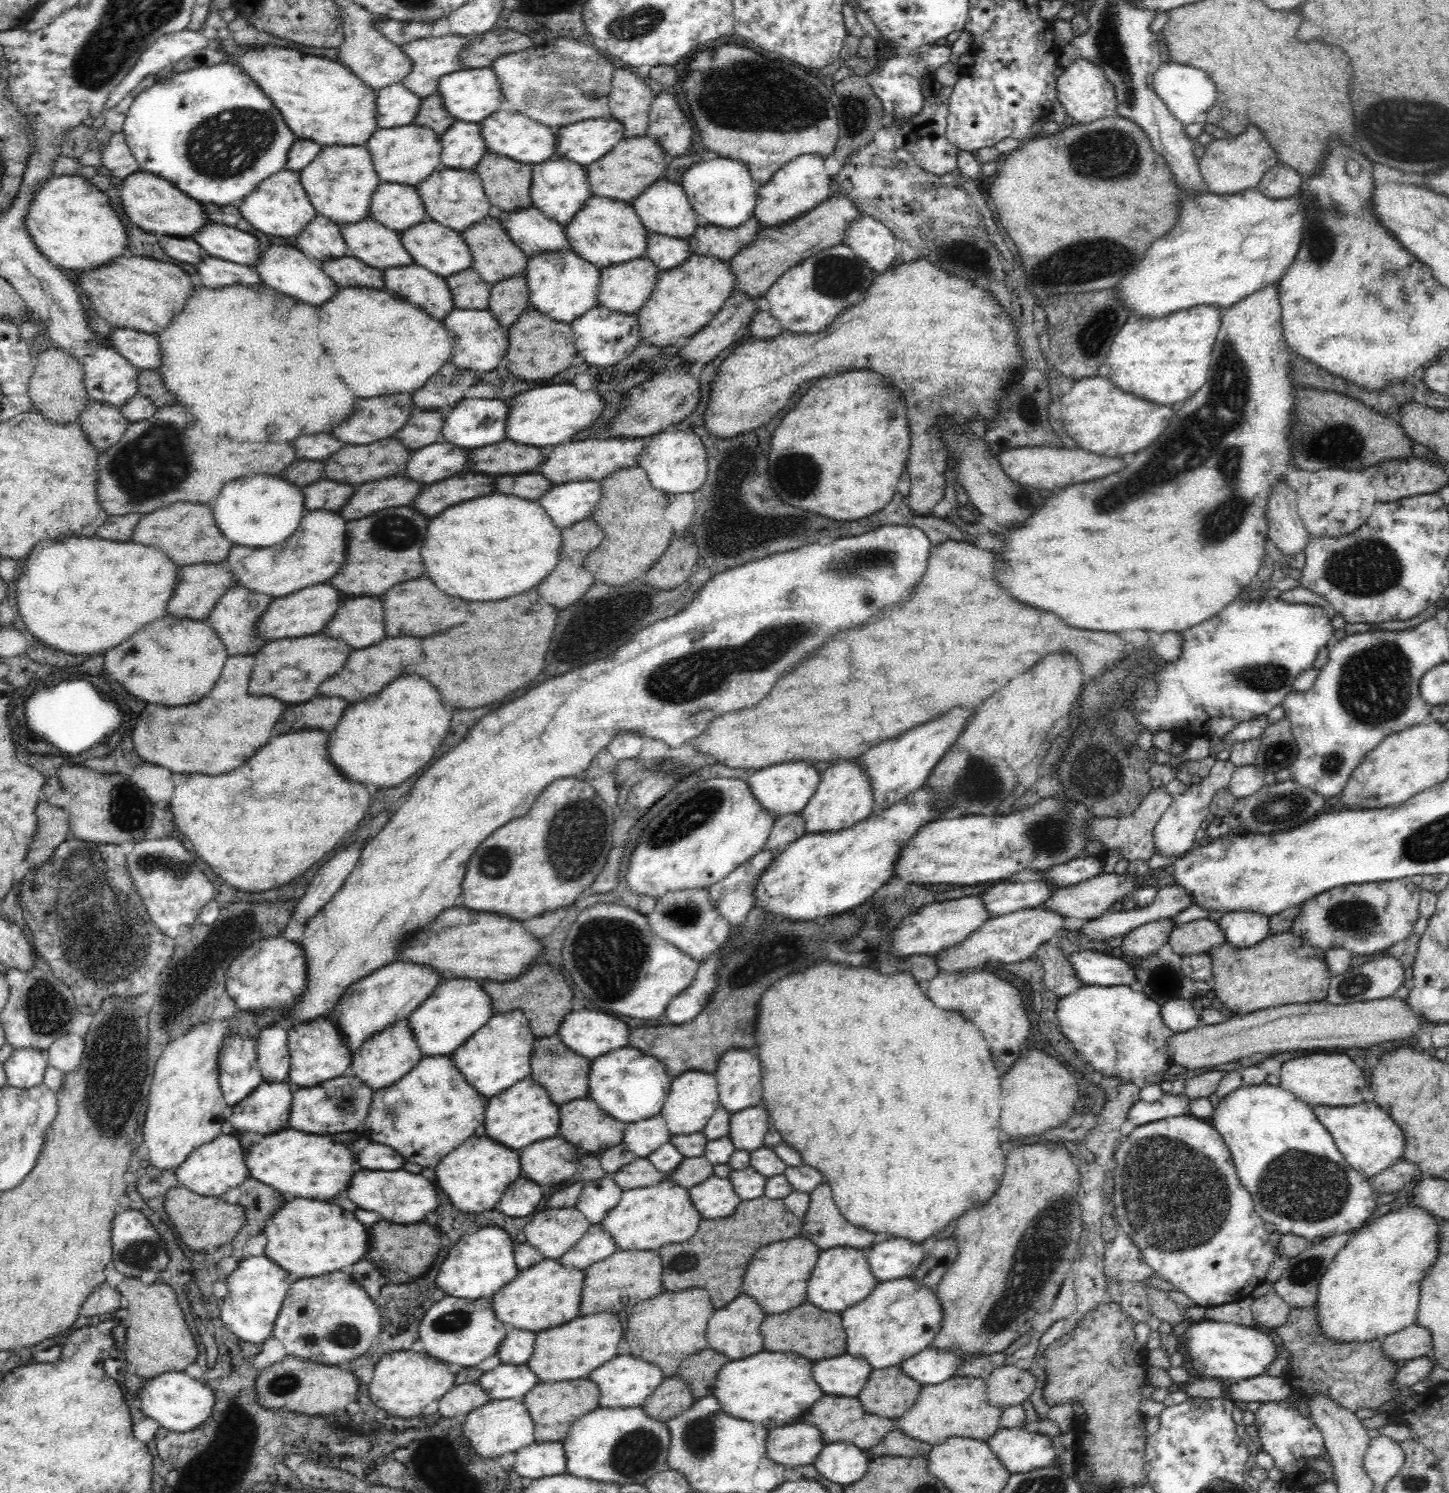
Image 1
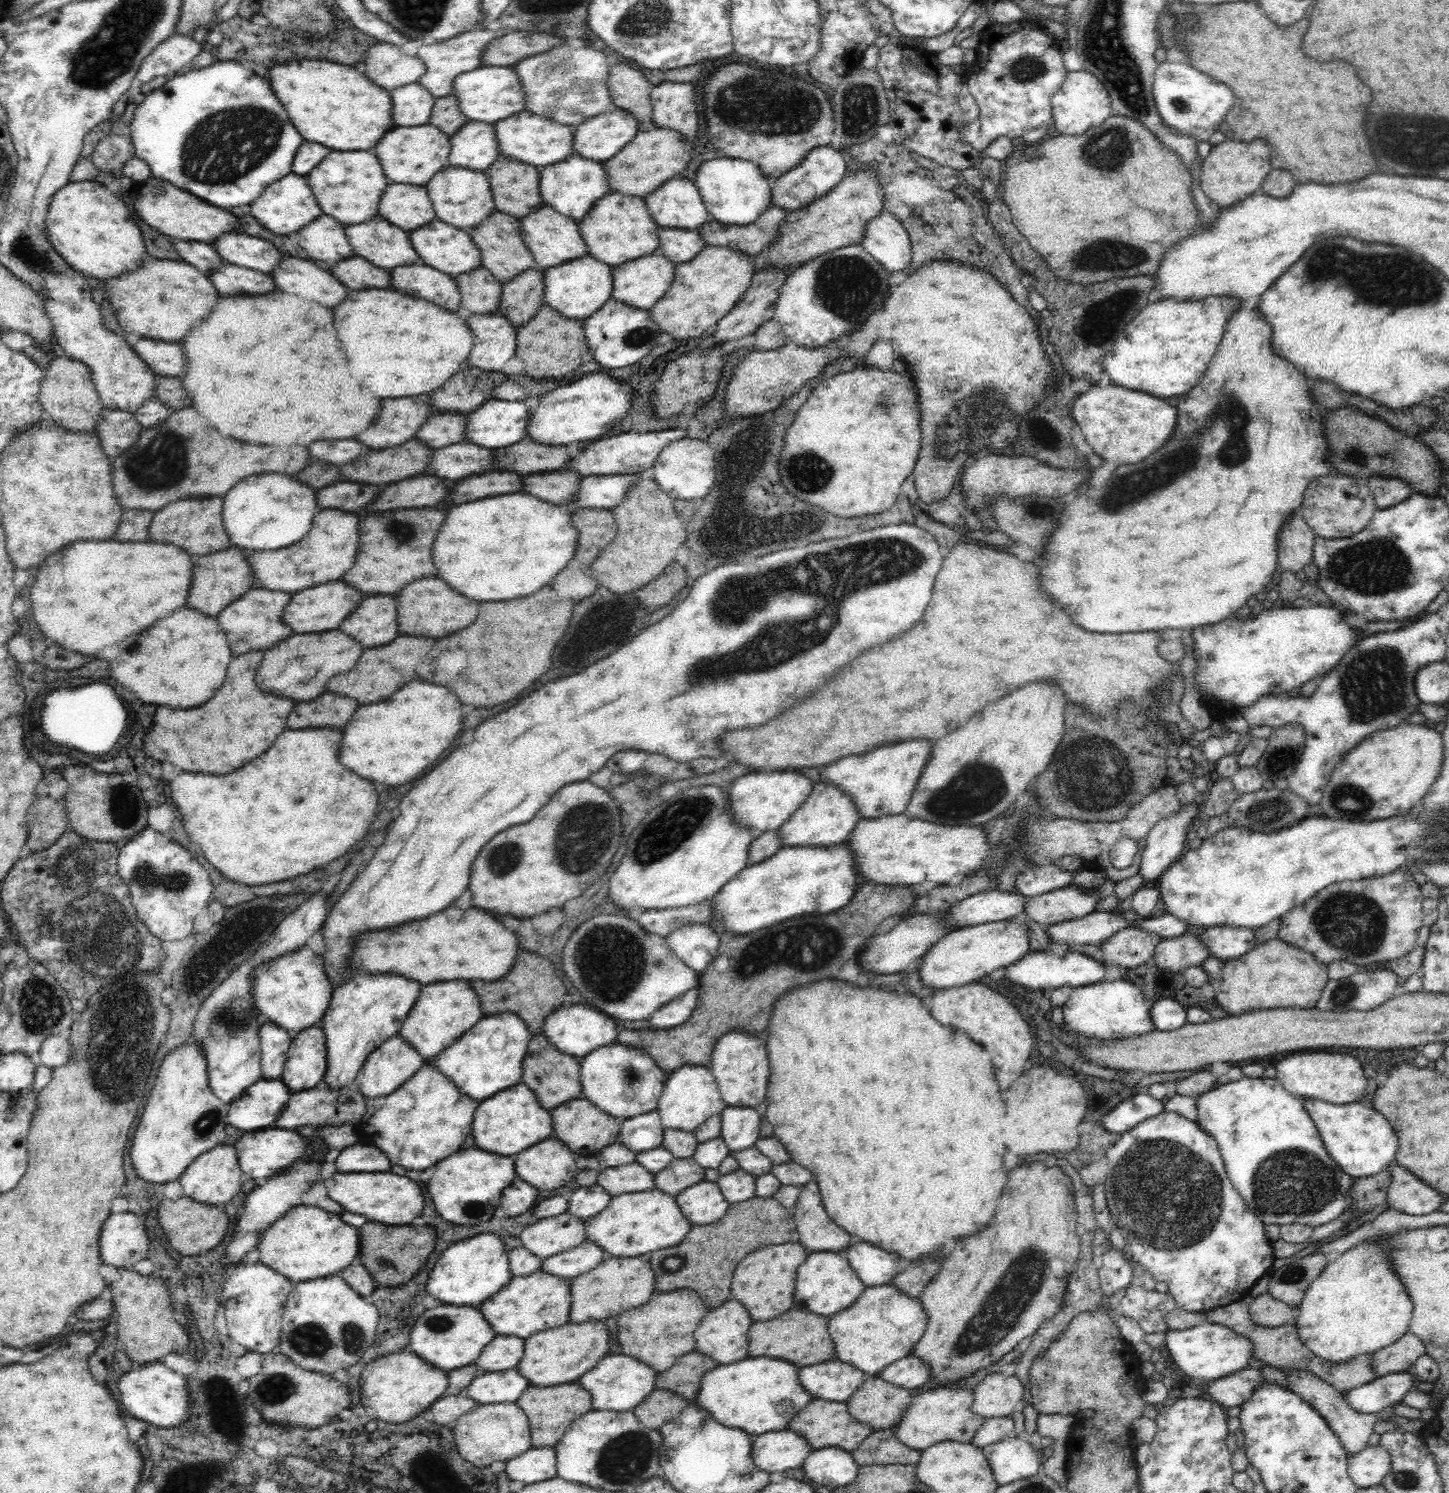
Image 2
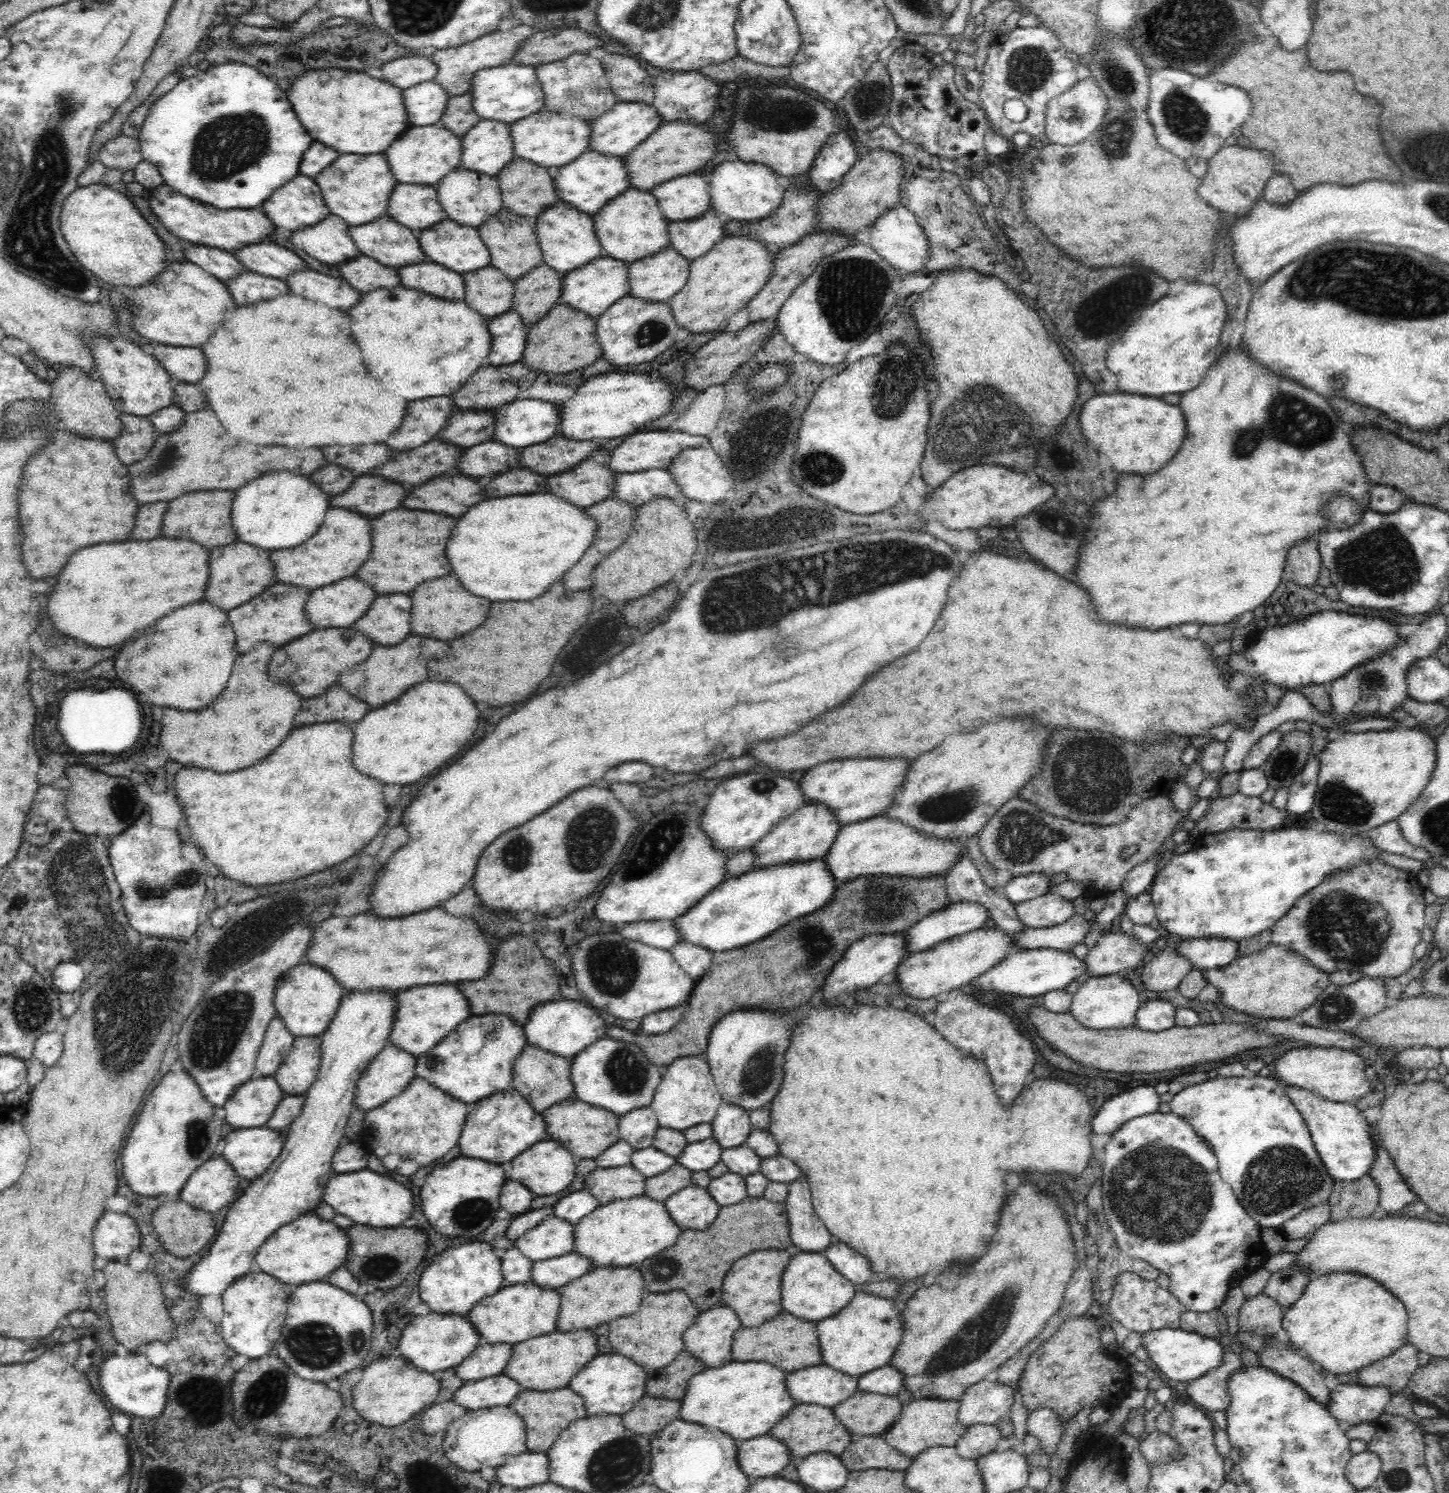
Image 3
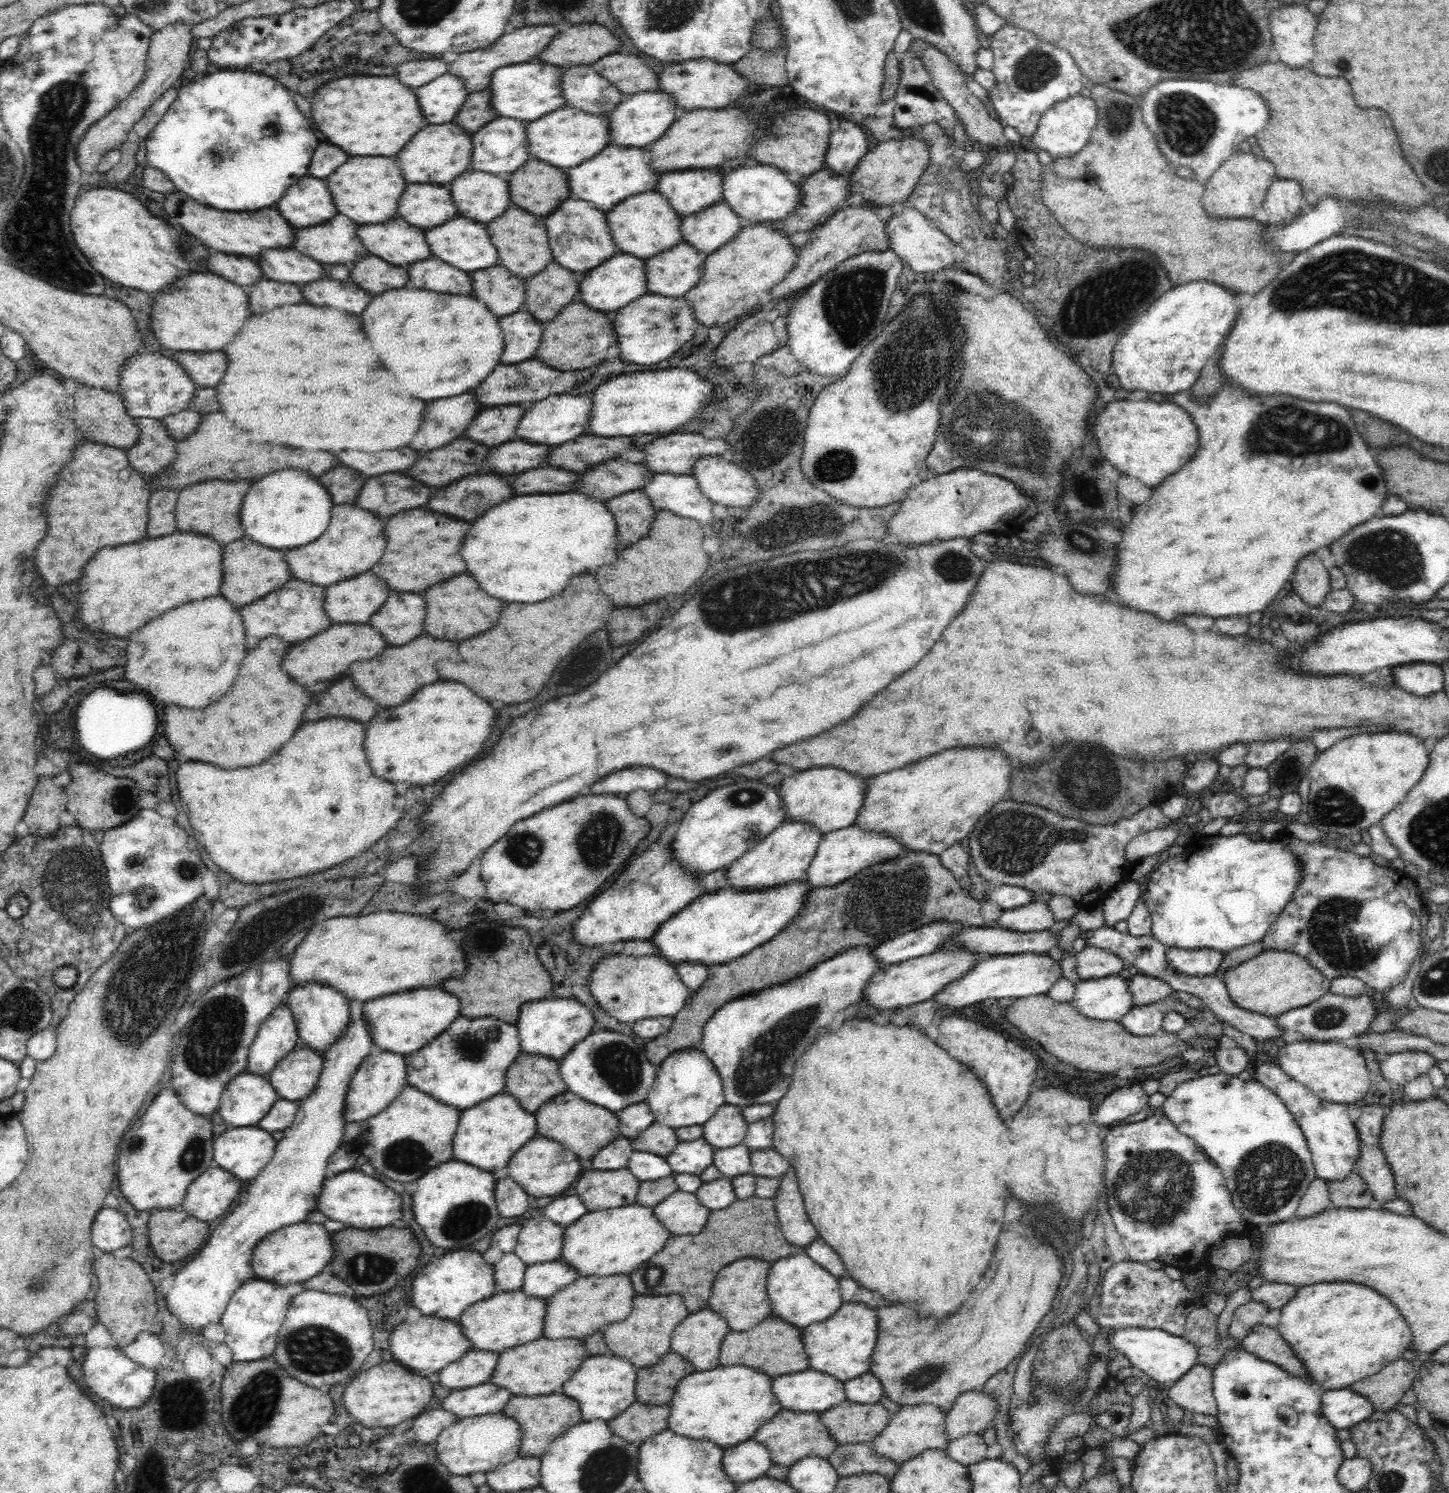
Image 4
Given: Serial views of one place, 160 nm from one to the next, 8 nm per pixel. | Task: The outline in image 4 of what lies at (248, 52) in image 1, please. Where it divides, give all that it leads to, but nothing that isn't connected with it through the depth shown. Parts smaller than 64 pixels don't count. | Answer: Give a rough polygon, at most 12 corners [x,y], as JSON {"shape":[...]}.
{"shape":[[395,76],[314,94],[314,122],[350,156],[394,156],[426,128]]}

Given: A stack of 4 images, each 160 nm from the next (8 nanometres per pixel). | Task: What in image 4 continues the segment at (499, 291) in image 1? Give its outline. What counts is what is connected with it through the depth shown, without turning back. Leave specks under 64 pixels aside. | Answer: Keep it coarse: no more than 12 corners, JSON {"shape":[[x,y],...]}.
{"shape":[[558,262],[526,281],[522,310],[543,324],[580,299]]}

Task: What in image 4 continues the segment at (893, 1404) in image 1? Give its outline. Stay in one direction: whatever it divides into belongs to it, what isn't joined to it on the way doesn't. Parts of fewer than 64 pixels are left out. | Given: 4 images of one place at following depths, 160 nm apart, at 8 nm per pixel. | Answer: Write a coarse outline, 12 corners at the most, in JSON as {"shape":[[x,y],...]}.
{"shape":[[848,1399],[820,1413],[836,1446],[871,1443],[884,1430],[882,1405]]}

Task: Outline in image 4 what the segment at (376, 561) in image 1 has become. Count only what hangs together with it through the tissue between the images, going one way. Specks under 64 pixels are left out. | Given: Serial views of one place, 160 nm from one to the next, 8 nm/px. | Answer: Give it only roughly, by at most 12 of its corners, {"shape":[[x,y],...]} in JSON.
{"shape":[[428,508],[386,526],[372,568],[396,592],[466,572],[470,524]]}

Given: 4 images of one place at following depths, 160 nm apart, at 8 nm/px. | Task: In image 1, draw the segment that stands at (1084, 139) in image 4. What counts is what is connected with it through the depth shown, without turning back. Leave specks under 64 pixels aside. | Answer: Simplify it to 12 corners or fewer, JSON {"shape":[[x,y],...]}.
{"shape":[[1079,59],[1057,76],[1067,121],[1087,125],[1116,114],[1114,87]]}

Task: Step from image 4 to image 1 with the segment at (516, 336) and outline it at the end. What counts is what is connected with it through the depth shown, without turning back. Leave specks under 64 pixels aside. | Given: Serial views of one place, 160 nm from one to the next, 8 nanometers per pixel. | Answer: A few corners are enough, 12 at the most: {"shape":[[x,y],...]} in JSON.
{"shape":[[456,309],[451,362],[485,374],[507,355],[508,327],[489,309]]}

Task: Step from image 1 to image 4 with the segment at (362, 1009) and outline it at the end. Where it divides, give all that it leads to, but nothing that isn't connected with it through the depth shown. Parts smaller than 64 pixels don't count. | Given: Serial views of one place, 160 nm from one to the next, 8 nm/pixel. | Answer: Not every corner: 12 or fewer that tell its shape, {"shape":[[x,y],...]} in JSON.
{"shape":[[353,1005],[270,1162],[172,1277],[194,1335],[255,1278],[254,1246],[316,1211],[345,1133],[348,1080],[374,1051]]}

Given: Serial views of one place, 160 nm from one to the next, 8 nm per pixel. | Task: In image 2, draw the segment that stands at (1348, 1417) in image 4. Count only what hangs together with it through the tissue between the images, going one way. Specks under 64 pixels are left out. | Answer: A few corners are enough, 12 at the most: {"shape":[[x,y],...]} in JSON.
{"shape":[[1392,1373],[1340,1395],[1356,1412],[1401,1404],[1410,1373]]}

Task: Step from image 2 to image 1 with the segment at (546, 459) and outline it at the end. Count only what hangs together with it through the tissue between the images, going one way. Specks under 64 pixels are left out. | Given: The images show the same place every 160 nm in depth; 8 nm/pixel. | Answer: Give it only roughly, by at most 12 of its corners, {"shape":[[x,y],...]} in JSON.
{"shape":[[506,439],[469,449],[476,473],[523,475],[540,471],[542,447]]}

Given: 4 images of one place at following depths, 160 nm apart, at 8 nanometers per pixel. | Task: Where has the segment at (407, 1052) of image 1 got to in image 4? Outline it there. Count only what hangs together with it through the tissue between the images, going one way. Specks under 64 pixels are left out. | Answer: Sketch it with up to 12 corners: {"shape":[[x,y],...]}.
{"shape":[[374,1050],[348,1080],[344,1124],[376,1116],[406,1085],[405,1056]]}

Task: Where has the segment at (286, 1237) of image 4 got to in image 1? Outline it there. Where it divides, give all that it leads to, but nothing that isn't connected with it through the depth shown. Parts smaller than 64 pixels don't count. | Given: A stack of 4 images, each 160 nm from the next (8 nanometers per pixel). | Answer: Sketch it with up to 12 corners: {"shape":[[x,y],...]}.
{"shape":[[282,1205],[264,1255],[296,1278],[350,1268],[368,1250],[352,1212]]}

